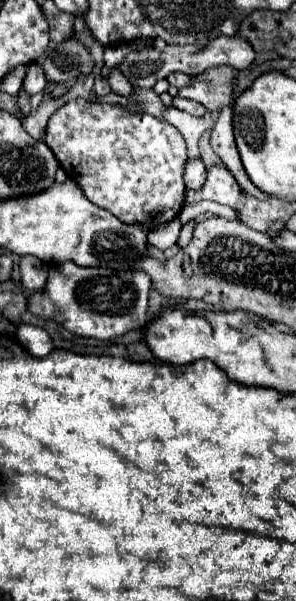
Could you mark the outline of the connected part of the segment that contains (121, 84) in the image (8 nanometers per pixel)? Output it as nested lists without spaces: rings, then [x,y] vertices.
[[[111,68],[111,70],[109,70],[107,82],[109,82],[109,86],[111,86],[113,92],[119,92],[119,94],[123,94],[123,96],[131,94],[131,90],[133,90],[133,86],[129,84],[129,80],[127,80],[117,68]]]

